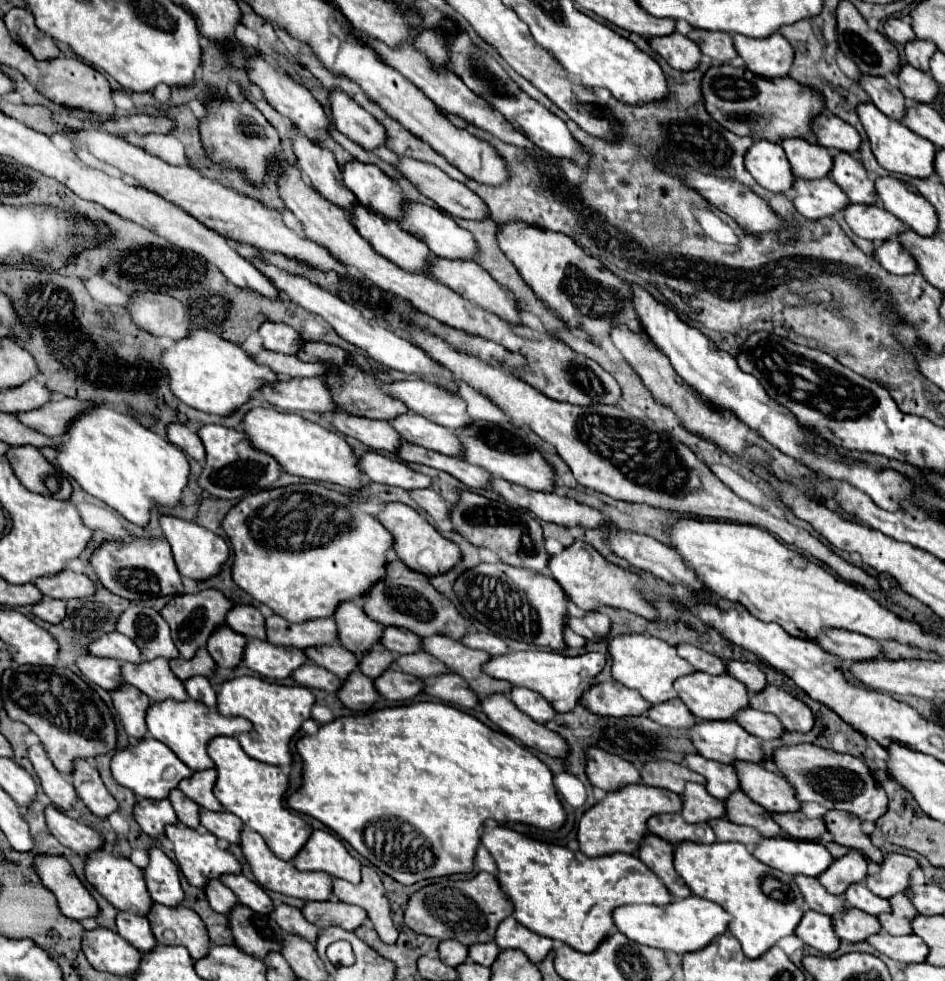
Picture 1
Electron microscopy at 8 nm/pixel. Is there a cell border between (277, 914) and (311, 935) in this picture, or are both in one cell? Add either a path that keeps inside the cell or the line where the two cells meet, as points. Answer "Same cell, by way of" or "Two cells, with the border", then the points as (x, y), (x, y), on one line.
Same cell, by way of (293, 920)

